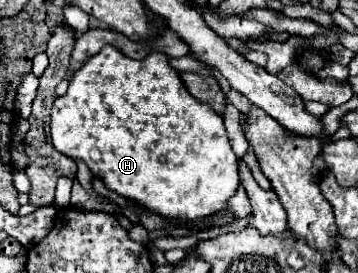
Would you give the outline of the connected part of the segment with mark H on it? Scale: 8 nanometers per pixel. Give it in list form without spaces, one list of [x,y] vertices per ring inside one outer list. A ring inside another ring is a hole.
[[[112,45],[102,47],[100,53],[90,57],[74,73],[66,95],[56,99],[50,129],[52,143],[60,153],[84,161],[92,175],[102,179],[110,191],[162,217],[186,217],[194,221],[214,215],[224,209],[240,183],[238,157],[230,147],[222,117],[190,97],[180,73],[170,67],[166,55],[156,51],[146,61],[136,61]]]

